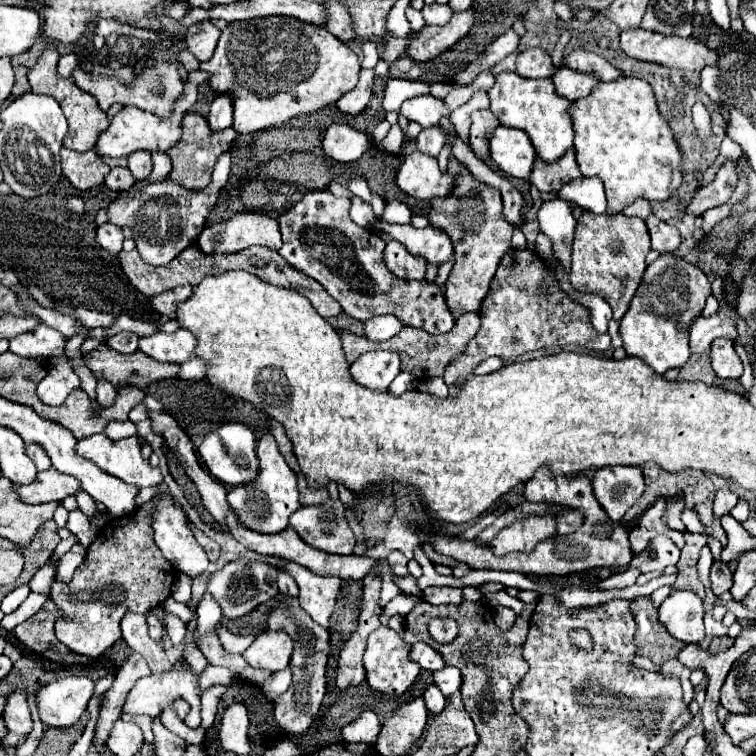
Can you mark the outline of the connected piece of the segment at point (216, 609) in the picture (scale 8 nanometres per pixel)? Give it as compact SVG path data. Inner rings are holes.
M204 593L200 603L198 603L198 625L192 633L192 643L200 649L198 641L202 639L202 635L206 633L218 633L218 625L220 625L220 619L222 619L222 611L220 611L220 605L218 601L210 595L210 593Z

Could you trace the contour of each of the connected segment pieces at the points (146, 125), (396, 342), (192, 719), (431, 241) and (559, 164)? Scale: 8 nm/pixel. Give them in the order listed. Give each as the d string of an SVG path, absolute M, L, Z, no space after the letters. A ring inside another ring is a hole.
M186 83L186 95L184 99L180 99L172 111L172 115L168 119L160 119L148 111L140 111L138 107L122 107L122 111L110 121L110 127L106 131L100 133L98 141L96 141L96 153L100 157L126 157L132 151L144 149L144 151L156 151L156 149L170 149L178 139L180 139L180 123L184 113L190 111L190 107L196 103L196 85L194 83Z
M468 313L468 315L462 315L460 319L456 319L454 327L448 333L440 333L440 335L430 335L424 329L416 329L416 327L408 327L408 325L388 341L370 341L370 339L364 339L362 335L358 337L358 335L344 331L344 329L340 329L338 333L342 337L342 347L344 347L348 363L356 361L366 351L394 351L394 353L404 355L404 359L402 359L404 369L402 371L412 373L416 379L432 379L436 375L442 375L444 369L448 367L448 363L466 351L468 343L476 337L478 329L480 329L480 315Z
M180 655L176 659L172 671L154 673L154 675L140 679L140 683L136 683L136 687L128 693L128 699L124 703L124 711L126 713L146 713L150 717L156 717L168 706L168 702L173 702L176 699L184 699L190 703L192 709L186 717L186 725L198 727L200 725L200 675L196 675L192 671L192 665L186 661L184 655Z
M376 221L374 229L380 231L380 237L384 241L388 241L388 239L400 241L414 255L428 259L428 263L442 265L454 255L452 239L448 235L444 235L442 229L434 229L434 227L416 229L412 225L388 225L384 221Z
M570 147L568 153L564 153L554 163L544 163L542 159L536 159L530 183L536 185L540 191L556 193L564 183L578 179L578 177L582 177L582 173L576 163L576 151L574 147Z

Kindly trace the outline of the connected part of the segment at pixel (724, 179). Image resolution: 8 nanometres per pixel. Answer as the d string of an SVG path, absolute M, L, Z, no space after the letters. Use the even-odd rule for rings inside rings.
M728 159L718 169L714 181L710 185L704 185L704 187L698 189L694 199L688 203L688 213L698 217L712 207L724 205L730 199L734 189L736 189L736 161Z

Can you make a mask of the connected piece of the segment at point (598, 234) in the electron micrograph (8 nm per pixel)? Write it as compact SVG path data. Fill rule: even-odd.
M584 211L576 223L574 243L572 243L572 273L570 283L576 291L594 293L608 301L614 311L614 319L620 321L630 301L640 287L642 275L646 271L646 255L650 251L650 233L646 221L640 217L626 215L596 215L592 211Z

